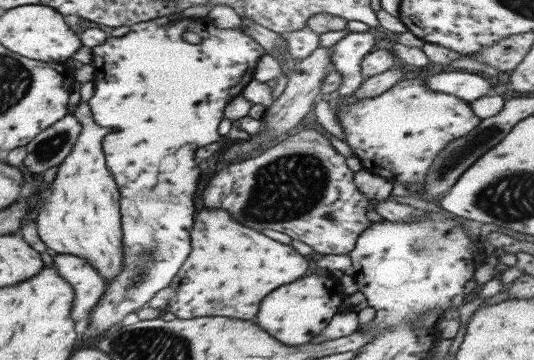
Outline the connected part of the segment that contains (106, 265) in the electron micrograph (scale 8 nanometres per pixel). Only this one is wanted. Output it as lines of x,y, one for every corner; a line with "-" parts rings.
86,101
79,102
72,116
82,131
70,153
59,163
50,196
38,209
35,223
40,241
57,254
76,255
92,265
104,283
110,283
122,271
122,234
120,229
119,197
116,182
106,168
100,139
106,133
92,121

